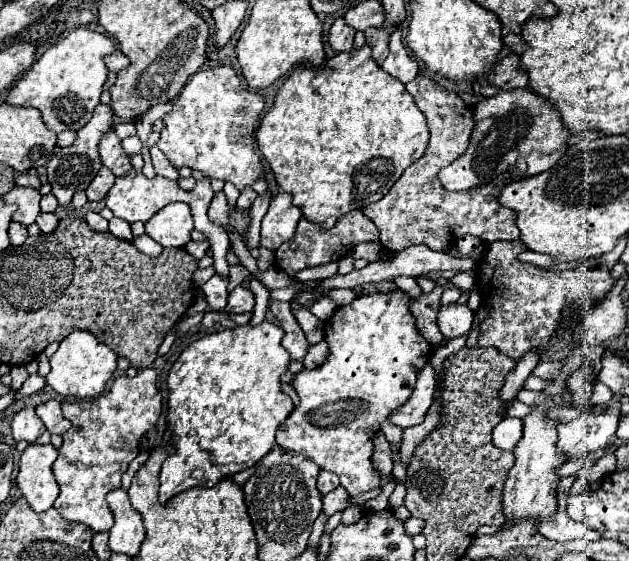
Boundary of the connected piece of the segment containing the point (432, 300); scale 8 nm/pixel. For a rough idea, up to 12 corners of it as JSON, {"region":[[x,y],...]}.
{"region":[[445,286],[413,300],[421,336],[439,346],[445,338],[437,326],[439,298]]}

